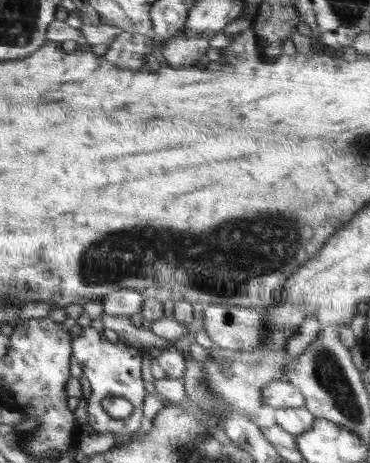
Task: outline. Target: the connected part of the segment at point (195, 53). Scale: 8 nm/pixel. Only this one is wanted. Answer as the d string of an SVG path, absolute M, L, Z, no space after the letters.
M184 35L167 39L162 53L170 67L192 67L208 51L209 41L202 38L188 38Z

